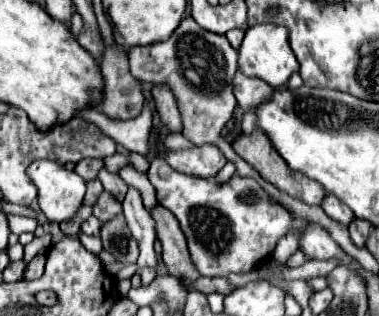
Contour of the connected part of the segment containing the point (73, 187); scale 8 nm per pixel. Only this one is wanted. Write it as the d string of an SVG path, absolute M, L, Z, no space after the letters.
M36 160L28 174L38 188L38 204L46 218L58 224L72 220L82 206L86 182L52 160Z

